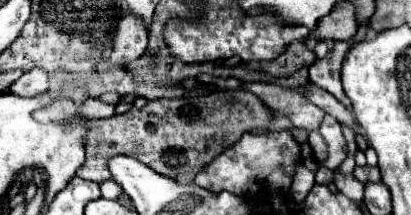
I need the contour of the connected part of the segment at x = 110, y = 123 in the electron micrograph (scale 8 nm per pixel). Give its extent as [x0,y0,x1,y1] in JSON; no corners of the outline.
[77,90,307,184]

